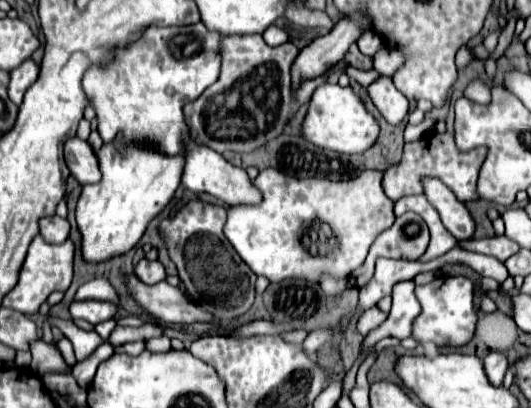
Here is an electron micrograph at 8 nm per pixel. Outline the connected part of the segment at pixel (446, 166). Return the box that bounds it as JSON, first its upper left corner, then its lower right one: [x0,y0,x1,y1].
[382,133,487,203]

